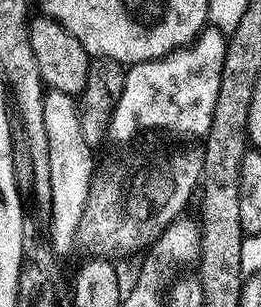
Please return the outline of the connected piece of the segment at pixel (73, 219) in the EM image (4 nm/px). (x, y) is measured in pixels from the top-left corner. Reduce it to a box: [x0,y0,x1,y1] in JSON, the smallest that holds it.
[43,90,97,252]

